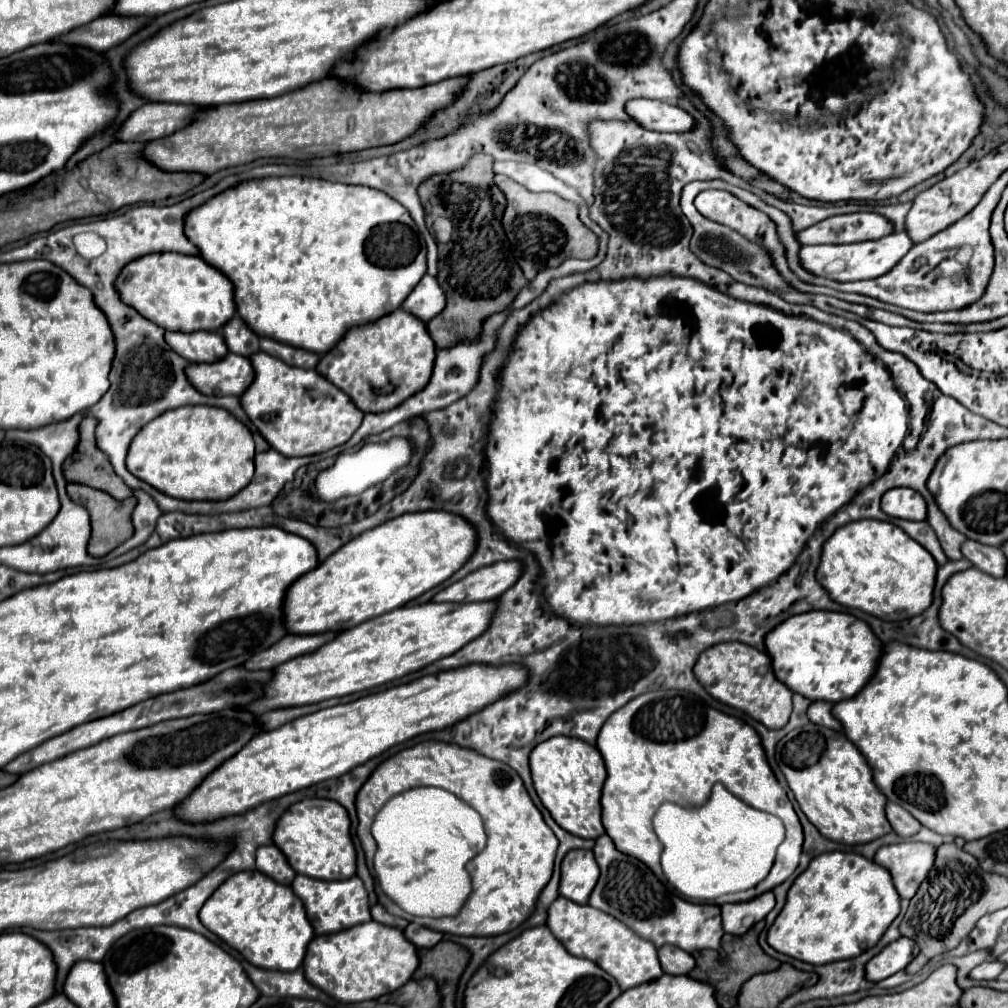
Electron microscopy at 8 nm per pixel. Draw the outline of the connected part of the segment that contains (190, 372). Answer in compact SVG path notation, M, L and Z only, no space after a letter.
M234 353L214 363L190 363L184 373L204 395L242 395L254 381L250 359Z

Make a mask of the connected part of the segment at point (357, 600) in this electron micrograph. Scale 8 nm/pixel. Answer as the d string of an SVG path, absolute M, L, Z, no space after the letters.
M446 511L410 513L390 519L358 537L348 541L316 569L298 577L284 597L284 627L290 635L318 635L326 631L346 631L372 617L384 615L392 609L406 605L428 589L444 583L452 577L474 551L474 527L458 515L446 515Z

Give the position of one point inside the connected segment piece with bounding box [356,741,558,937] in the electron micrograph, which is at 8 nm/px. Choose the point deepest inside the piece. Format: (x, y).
(516, 865)

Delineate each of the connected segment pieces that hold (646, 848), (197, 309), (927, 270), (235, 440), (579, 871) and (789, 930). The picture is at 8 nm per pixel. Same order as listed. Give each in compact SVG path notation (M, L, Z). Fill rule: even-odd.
M652 691L634 697L630 703L626 703L626 707L610 715L610 719L604 723L598 735L598 751L602 753L608 769L608 779L602 791L602 823L620 853L630 855L638 861L640 857L660 857L662 845L658 843L652 827L652 817L658 811L658 807L666 801L676 801L680 805L704 805L712 791L712 785L720 781L728 791L738 795L742 801L750 803L760 811L774 813L786 823L786 839L782 847L778 847L778 859L770 875L762 883L758 883L758 887L750 889L748 897L758 897L766 891L772 891L776 885L784 883L798 867L804 843L800 819L794 813L794 807L790 805L786 791L778 785L766 761L766 753L758 733L748 723L700 703L700 699L692 693Z
M150 253L130 261L114 281L114 289L122 297L122 303L134 307L142 317L150 319L168 331L218 331L234 315L232 283L214 267L210 267L198 255L180 253Z
M996 181L990 187L990 191L982 197L980 205L974 211L970 211L970 215L964 215L958 223L952 223L948 229L944 229L944 231L932 235L930 239L914 245L902 257L902 261L898 261L886 275L880 275L880 277L868 279L868 281L852 281L852 283L838 283L838 281L830 281L830 279L814 275L812 279L808 279L808 283L826 285L826 287L832 287L832 289L838 289L838 291L866 291L866 295L894 305L894 295L906 295L906 283L938 283L938 275L958 275L960 273L960 265L954 261L954 253L964 243L972 245L974 249L988 249L988 253L984 253L984 251L976 253L974 251L976 257L972 257L970 263L976 263L976 261L978 263L994 263L994 247L990 243L988 227L990 227L990 215L992 215L994 207L998 205L1002 191L1004 191L1004 185L1000 181Z
M186 405L146 423L128 449L126 467L164 495L186 501L220 501L236 495L254 475L254 439L250 429L226 409Z
M572 849L562 861L560 895L574 903L588 903L588 897L598 881L600 869L594 853L586 849Z
M826 853L812 859L808 869L802 875L798 875L794 885L790 887L788 901L768 931L768 945L778 953L800 959L804 963L826 965L832 961L856 957L866 949L874 947L884 935L884 931L890 927L890 923L898 917L898 913L900 895L892 885L890 873L882 865L858 853Z

